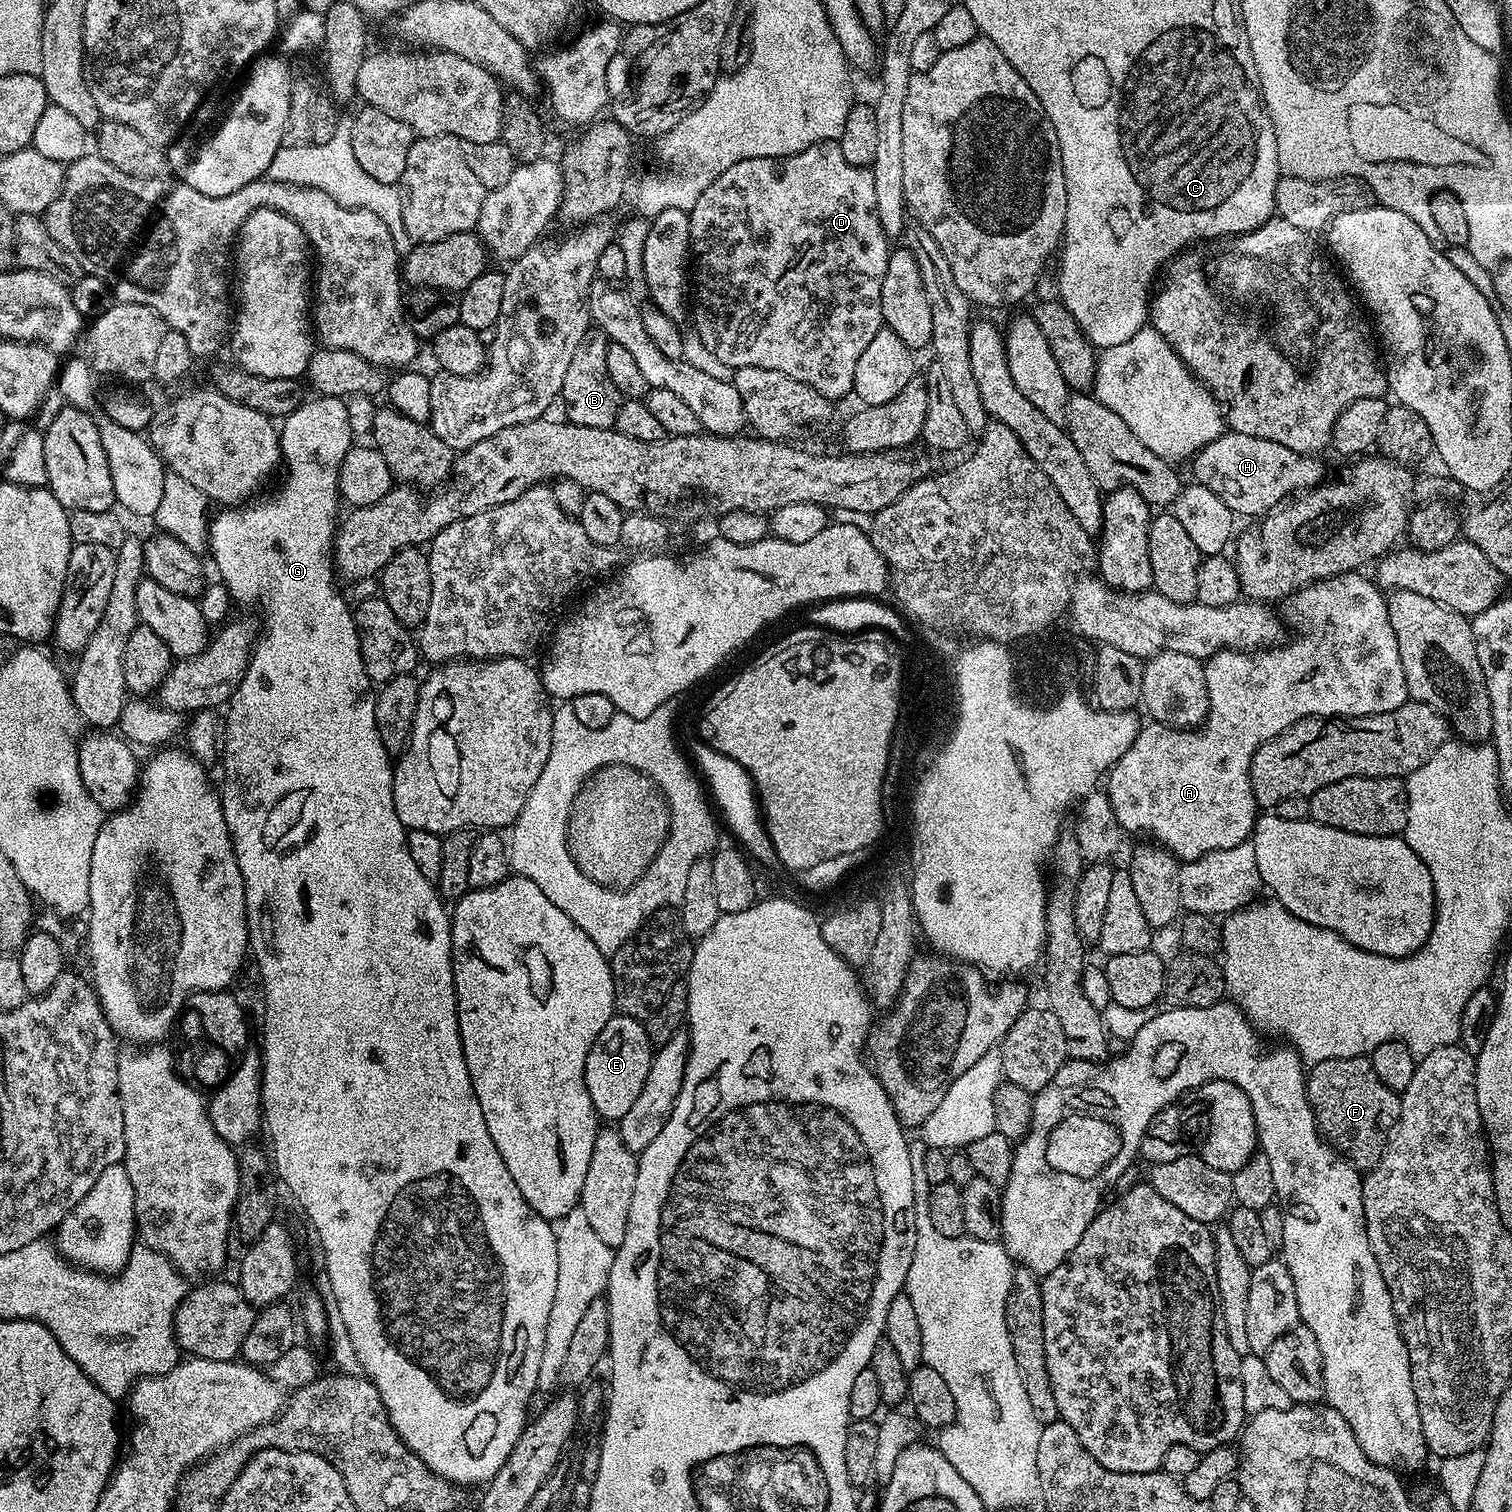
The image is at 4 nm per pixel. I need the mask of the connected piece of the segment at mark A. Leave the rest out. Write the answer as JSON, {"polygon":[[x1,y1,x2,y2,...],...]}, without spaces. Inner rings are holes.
{"polygon":[[1359,571,1343,572,1340,576,1331,576,1325,580,1315,580,1305,588,1299,588,1287,597,1283,605,1282,616,1285,621,1297,624,1304,633,1296,636,1292,641,1281,643,1267,650,1225,650,1215,652,1209,656,1204,664,1206,674,1206,686,1208,687,1208,717,1203,724,1195,730,1181,730,1168,728,1165,724,1148,722,1141,727,1138,738,1134,740,1134,746,1118,758,1106,776,1106,791,1110,798,1110,806,1116,815,1116,821,1125,833,1149,832,1151,839,1162,848,1167,848,1177,860,1187,862,1196,860,1200,856,1210,854,1211,851,1222,851,1238,846,1247,841,1252,835,1252,827,1256,824,1258,805,1252,787,1250,786,1250,762,1258,750,1270,738,1278,733,1286,731,1294,722,1298,722,1304,716,1322,716,1325,718,1355,718,1358,716,1373,716,1374,714,1386,714,1390,710,1398,710,1398,706,1407,704,1410,697,1406,686,1406,674,1402,674,1402,658,1398,658,1398,638,1394,638,1394,626,1390,626,1390,614,1388,613,1388,601,1385,593,1378,587,1375,579,1368,580]]}

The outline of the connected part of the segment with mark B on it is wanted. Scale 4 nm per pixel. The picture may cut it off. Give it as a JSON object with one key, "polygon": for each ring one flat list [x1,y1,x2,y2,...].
{"polygon":[[589,327,582,342,578,342,578,350,574,350,574,358,570,358,566,382,562,382,559,399,562,404,564,400,564,408,568,411,567,419,573,424,595,428,610,428,615,425,622,397,618,386,614,386,610,379,610,370,606,370,606,350,609,343,608,335,601,328]]}

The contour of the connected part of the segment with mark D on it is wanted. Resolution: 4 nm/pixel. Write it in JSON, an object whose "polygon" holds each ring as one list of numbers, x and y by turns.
{"polygon":[[823,140,806,150,795,152,792,156,771,156,770,158,746,158,745,160,739,160,734,162,734,166,730,166,722,174,718,174,718,178,714,178,710,182,710,186,706,186,706,190,702,190,698,202,694,202,691,212,688,213,690,238,692,239,690,256,694,261,694,276,696,272,697,308,694,332,695,335,702,338,702,342,706,342,706,350,710,350,710,354,714,354,719,360,726,362,726,366,730,366,734,370,745,368,746,366,762,366,766,370,778,370,798,382,806,382,806,386,818,390,818,394,822,394,827,400,833,402,839,402,844,395,849,395,852,392,854,370,858,367,858,358,862,358,862,350,866,350,866,346,870,346,871,340,874,339,874,334,878,334,878,330,884,327,884,319,882,318,882,278,886,278,886,262,888,261,890,251,890,241,887,234,882,230,882,222,876,209,877,202,878,194,875,193,874,174,871,167,859,168,858,166,850,166,850,162,846,162,840,145,835,140]]}

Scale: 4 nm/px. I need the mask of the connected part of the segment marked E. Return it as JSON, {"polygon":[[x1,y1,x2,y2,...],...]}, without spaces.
{"polygon":[[614,1014,610,1022,602,1026,602,1034,598,1034,586,1058,584,1071,590,1102,601,1121,619,1122,630,1111,630,1106,634,1106,638,1094,642,1094,642,1086,646,1086,646,1074,650,1074,653,1055,654,1045,643,1023,633,1016]]}

